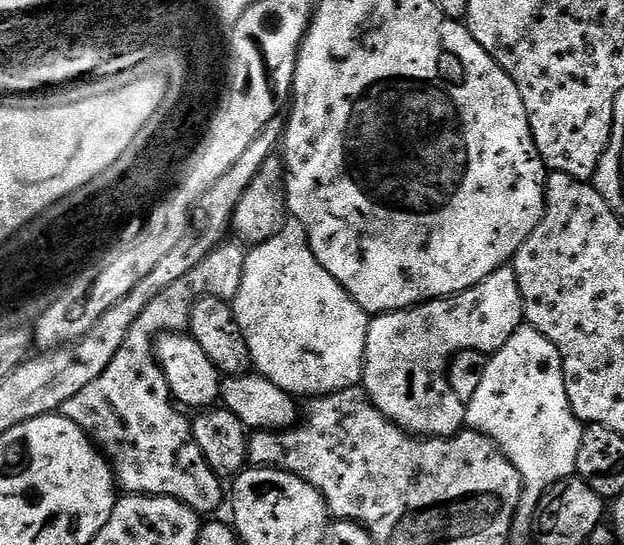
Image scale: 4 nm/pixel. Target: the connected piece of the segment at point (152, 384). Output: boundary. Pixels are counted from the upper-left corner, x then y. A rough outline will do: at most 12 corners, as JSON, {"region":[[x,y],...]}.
{"region":[[223,241],[159,293],[112,365],[60,413],[126,495],[206,517],[223,480],[176,406],[154,342],[197,299],[233,301],[247,248]]}

